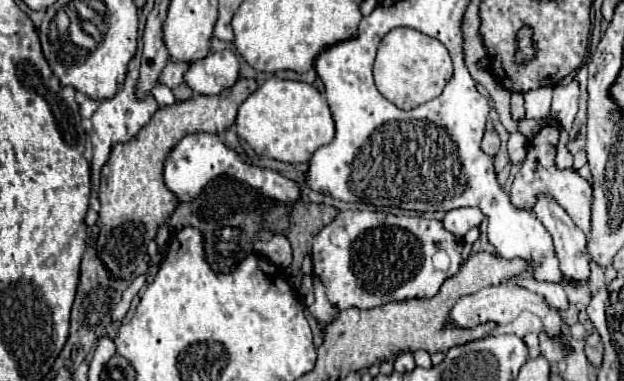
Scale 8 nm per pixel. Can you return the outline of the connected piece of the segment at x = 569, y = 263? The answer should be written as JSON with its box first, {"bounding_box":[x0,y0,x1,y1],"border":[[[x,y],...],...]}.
{"bounding_box":[534,196,590,286],"border":[[[538,196],[534,214],[552,234],[554,250],[560,260],[560,272],[572,286],[584,286],[590,278],[590,258],[586,252],[586,236],[572,218],[548,196]]]}

